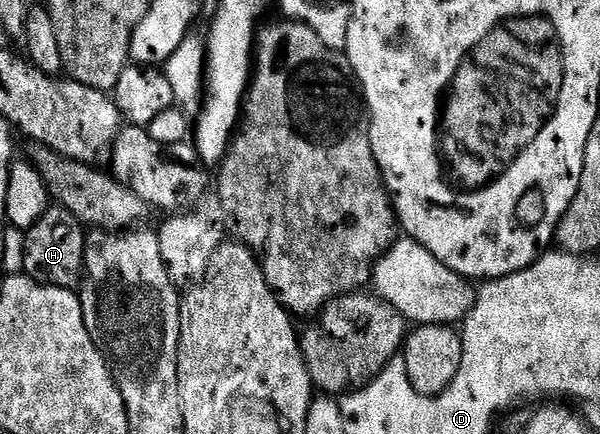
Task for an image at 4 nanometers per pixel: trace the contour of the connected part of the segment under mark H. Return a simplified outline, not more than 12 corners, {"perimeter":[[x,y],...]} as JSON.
{"perimeter":[[51,204],[25,230],[21,272],[74,289],[86,267],[88,233]]}

